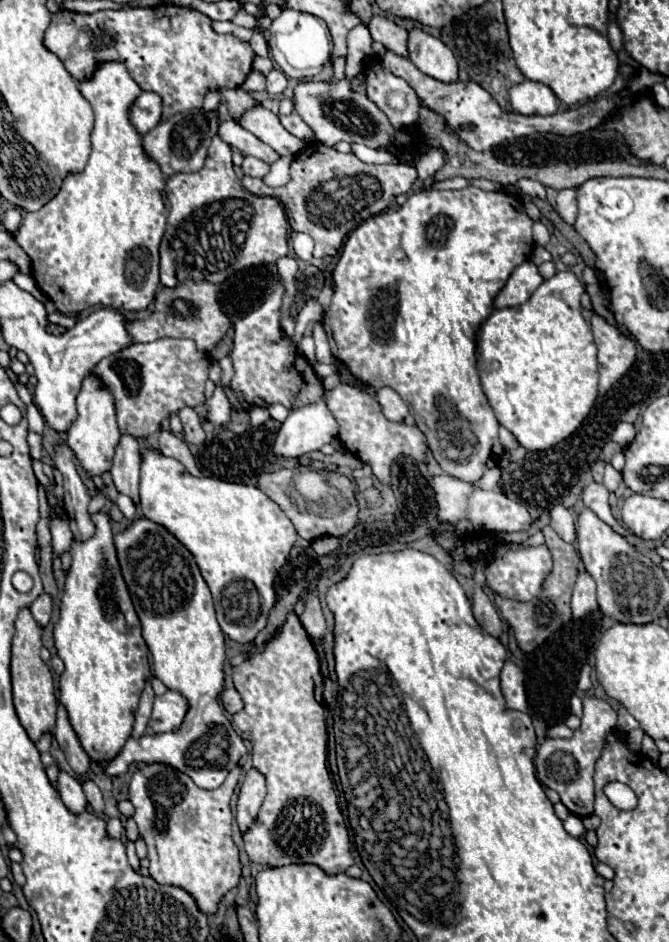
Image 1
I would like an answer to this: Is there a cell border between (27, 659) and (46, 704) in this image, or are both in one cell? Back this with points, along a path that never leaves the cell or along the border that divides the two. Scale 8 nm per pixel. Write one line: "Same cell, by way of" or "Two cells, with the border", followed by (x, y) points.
Same cell, by way of (35, 682)

